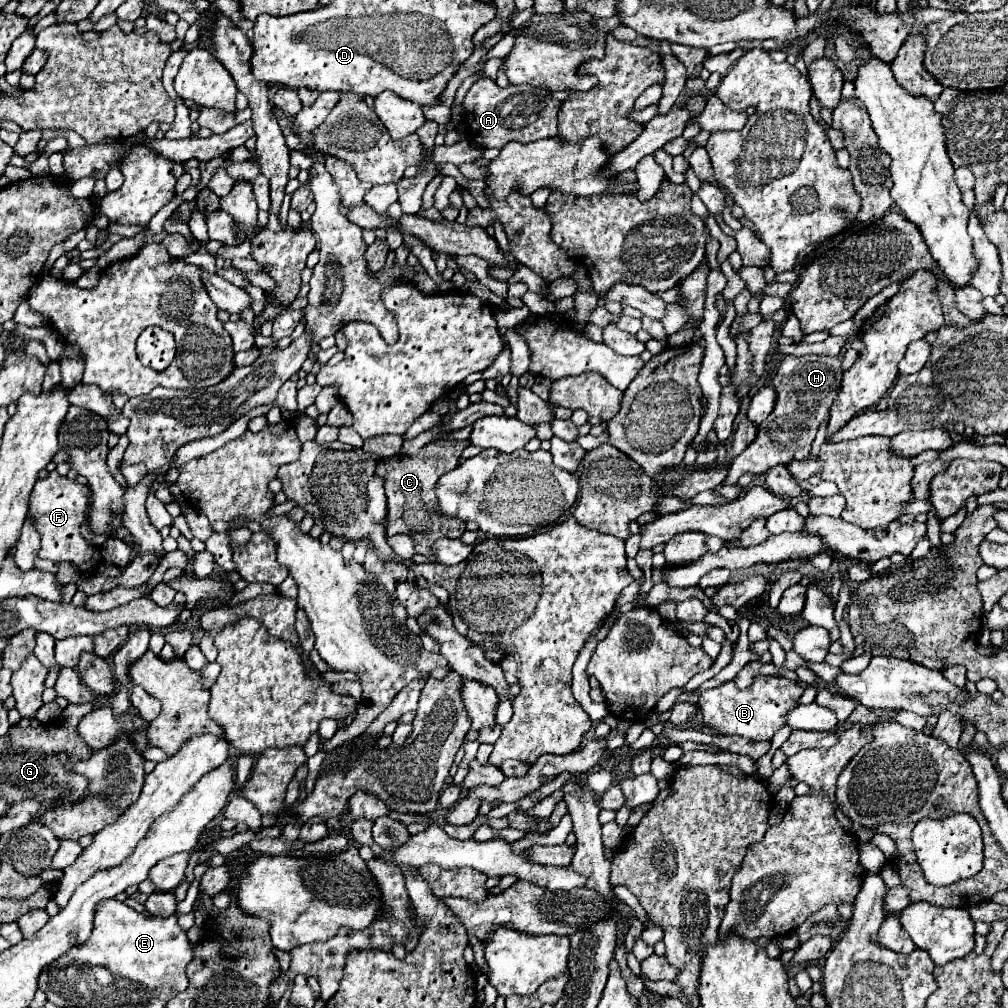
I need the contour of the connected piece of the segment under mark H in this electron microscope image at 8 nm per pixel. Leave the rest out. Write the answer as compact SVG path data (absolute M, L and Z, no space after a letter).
M790 354L784 356L772 380L772 388L776 390L774 410L758 426L756 440L740 456L736 456L724 484L734 486L744 472L762 474L776 464L788 464L798 448L810 446L814 442L820 424L828 416L832 402L840 392L840 380L844 374L842 360L844 360L844 354L838 354L838 356L806 354L798 358Z

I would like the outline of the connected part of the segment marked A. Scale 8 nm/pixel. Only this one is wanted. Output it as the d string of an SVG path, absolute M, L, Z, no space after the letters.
M480 78L472 84L464 98L466 126L470 138L480 148L502 148L510 140L520 144L528 144L540 138L556 136L556 114L560 108L560 100L554 100L546 94L544 88L532 86L508 86L498 88L498 84L490 78Z

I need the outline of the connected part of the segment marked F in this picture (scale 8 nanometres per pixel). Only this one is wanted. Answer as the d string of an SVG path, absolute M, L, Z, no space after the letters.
M52 470L46 478L36 480L32 494L30 494L30 516L34 522L34 528L40 532L40 558L48 558L54 562L70 562L78 566L80 570L88 572L90 562L94 558L94 548L82 538L80 524L86 520L88 514L88 502L90 492L86 484L78 484L76 480L70 480L68 476L60 476L56 470Z

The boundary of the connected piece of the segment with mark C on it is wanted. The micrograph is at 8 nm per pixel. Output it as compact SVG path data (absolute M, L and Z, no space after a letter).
M444 438L444 440L426 444L416 456L396 454L396 456L378 460L378 472L384 478L384 488L388 498L388 528L386 528L388 536L394 536L394 534L412 536L412 540L416 540L416 552L428 556L430 546L438 538L460 538L464 534L466 524L462 520L440 514L438 500L434 494L434 484L442 474L458 466L460 454L466 446L468 442Z

